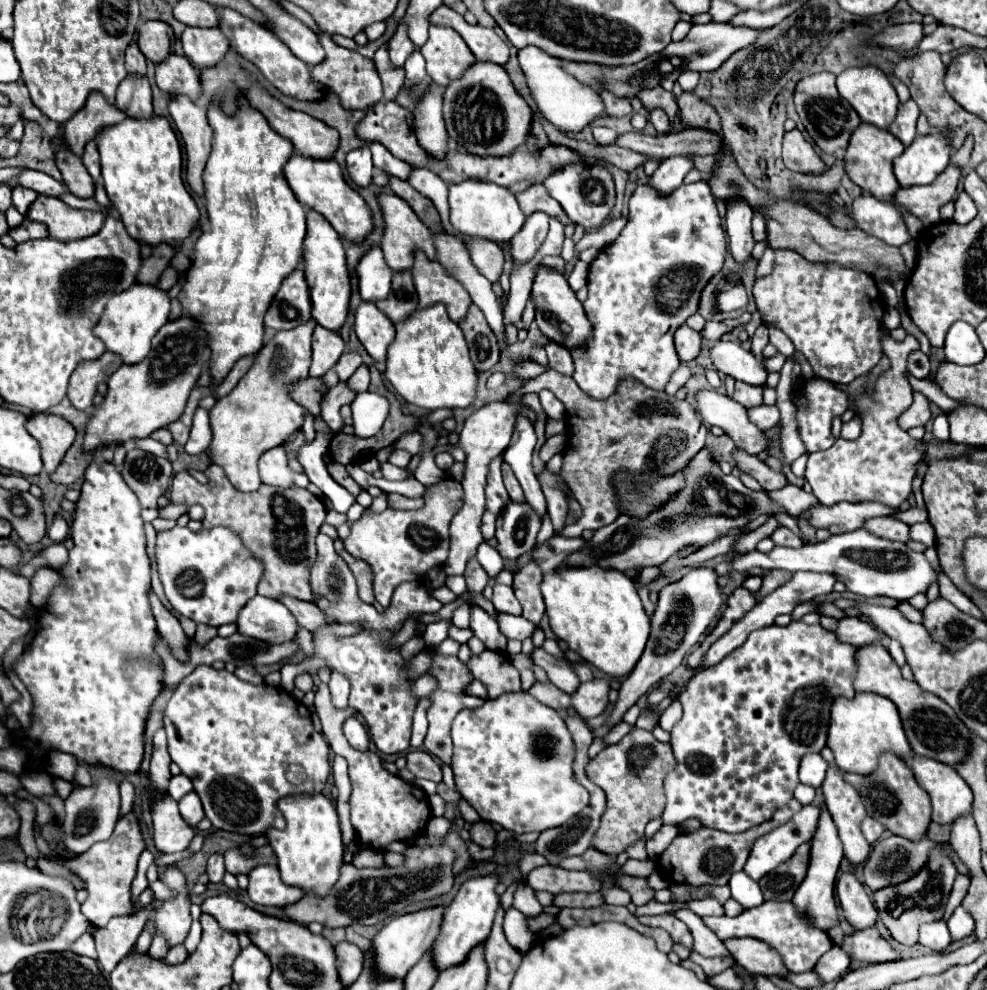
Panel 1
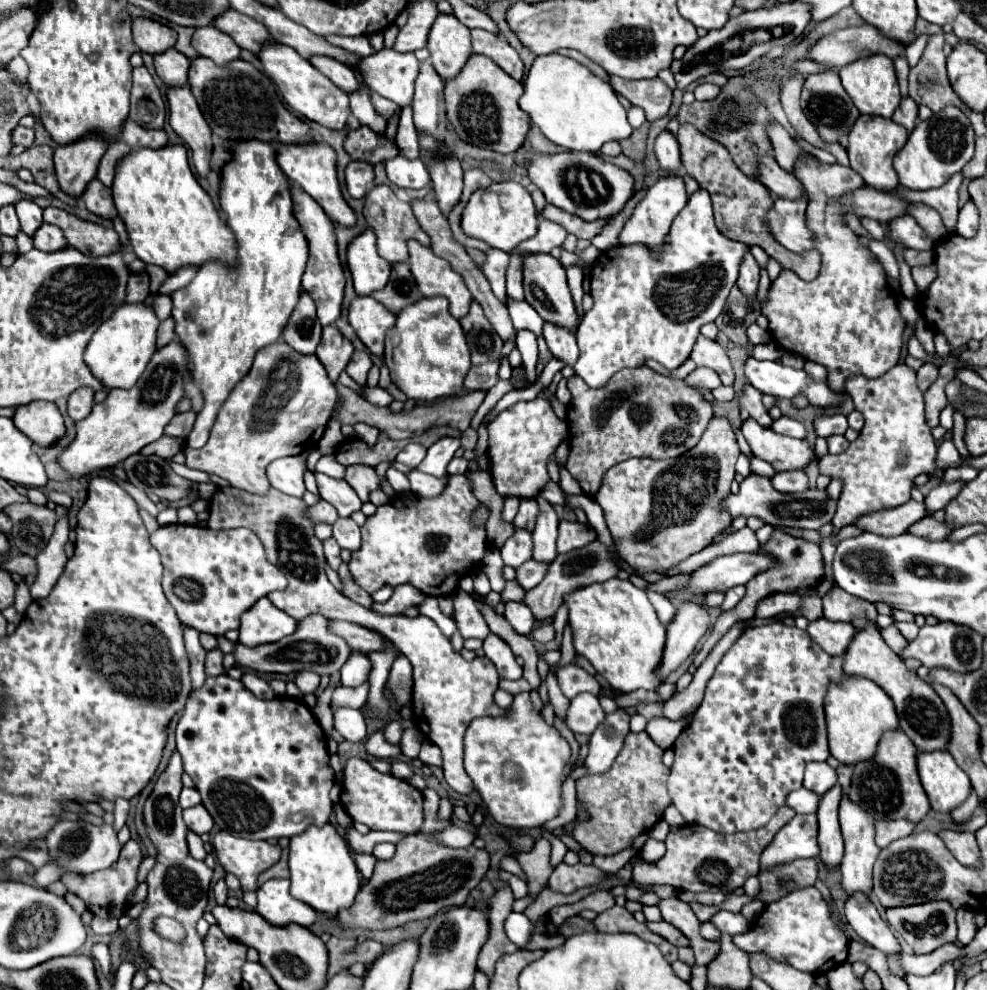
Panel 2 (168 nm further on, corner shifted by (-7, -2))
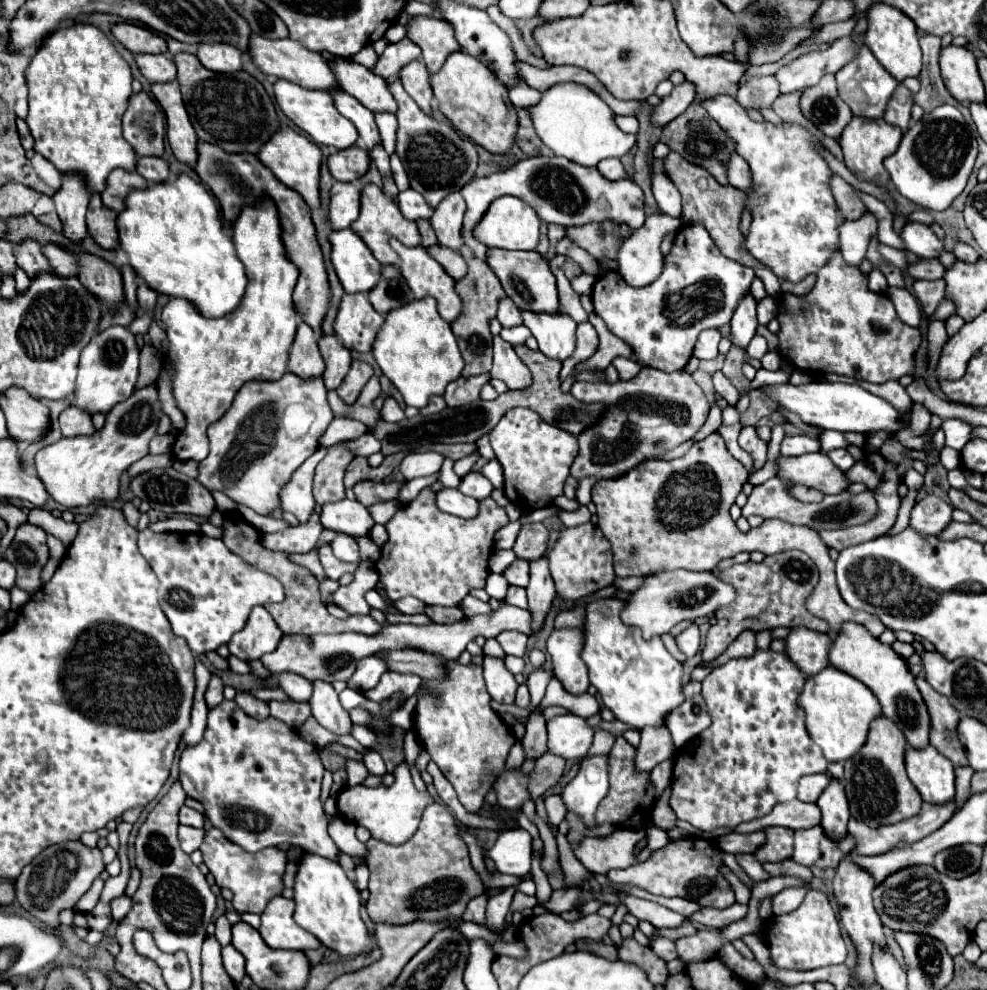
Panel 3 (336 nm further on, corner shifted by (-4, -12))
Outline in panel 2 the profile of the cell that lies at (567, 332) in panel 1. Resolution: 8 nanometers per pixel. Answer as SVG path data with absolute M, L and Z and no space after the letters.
M529 254L523 262L523 286L525 286L525 300L539 312L539 316L545 322L551 322L571 332L577 330L577 324L579 324L577 306L567 286L565 268L557 258L553 258L551 254Z

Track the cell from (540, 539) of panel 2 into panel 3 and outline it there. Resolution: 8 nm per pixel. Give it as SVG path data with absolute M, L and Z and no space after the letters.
M542 556L540 560L534 560L530 564L530 584L528 584L528 612L532 614L532 630L538 634L544 624L546 616L552 608L552 600L556 598L554 580L548 570L548 560Z

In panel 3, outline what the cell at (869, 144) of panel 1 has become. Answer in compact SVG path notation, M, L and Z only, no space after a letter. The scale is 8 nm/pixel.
M854 116L840 136L844 164L850 168L850 172L854 176L858 176L858 180L866 180L876 186L888 186L890 176L888 176L882 160L898 150L900 140L902 140L902 130L896 126L890 126L882 118L880 120L860 120L860 116Z

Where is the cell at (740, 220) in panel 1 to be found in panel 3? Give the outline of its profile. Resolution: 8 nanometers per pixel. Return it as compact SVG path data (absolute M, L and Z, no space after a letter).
M748 294L740 306L736 308L734 316L732 316L732 344L740 350L746 350L750 340L756 334L758 328L758 320L756 320L756 300L752 298L752 294Z

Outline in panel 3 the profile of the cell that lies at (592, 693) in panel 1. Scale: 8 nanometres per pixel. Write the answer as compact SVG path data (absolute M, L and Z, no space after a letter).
M564 714L548 720L548 750L564 760L584 758L592 744L592 728L576 714Z

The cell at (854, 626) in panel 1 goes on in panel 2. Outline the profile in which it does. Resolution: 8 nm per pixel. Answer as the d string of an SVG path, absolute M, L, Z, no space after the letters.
M819 618L809 624L807 634L811 634L813 642L819 644L827 654L841 656L845 654L847 646L857 634L857 628L851 622L831 622L825 618Z

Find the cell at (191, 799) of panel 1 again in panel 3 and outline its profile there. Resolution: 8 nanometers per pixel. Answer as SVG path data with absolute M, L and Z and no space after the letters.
M180 826L178 838L180 838L180 848L186 854L192 854L194 850L200 848L200 844L204 840L204 830L202 828L192 828L192 826Z

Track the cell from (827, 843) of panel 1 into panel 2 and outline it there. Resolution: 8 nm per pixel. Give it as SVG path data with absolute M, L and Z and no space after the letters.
M835 784L831 790L827 790L819 802L817 818L819 818L819 858L827 870L839 868L839 862L843 860L843 836L839 830L839 818L837 808L839 800L843 796L843 790L839 784Z

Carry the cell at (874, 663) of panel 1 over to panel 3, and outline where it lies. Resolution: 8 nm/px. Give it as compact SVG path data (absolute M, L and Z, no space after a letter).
M846 622L840 626L838 636L834 638L828 658L830 658L830 664L834 664L838 670L848 672L850 676L854 676L856 680L860 680L872 690L872 694L878 698L882 706L882 714L890 718L904 732L912 748L926 748L930 744L928 742L930 716L916 688L914 676L910 674L908 664L902 656L896 656L896 652L892 652L890 646L882 644L878 638L868 634L864 626L856 622Z

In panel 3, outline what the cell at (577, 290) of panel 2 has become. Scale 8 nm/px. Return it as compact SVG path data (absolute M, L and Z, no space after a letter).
M616 358L612 364L616 366L620 380L632 380L640 372L640 366L636 362L632 362L632 360L626 360L626 358Z

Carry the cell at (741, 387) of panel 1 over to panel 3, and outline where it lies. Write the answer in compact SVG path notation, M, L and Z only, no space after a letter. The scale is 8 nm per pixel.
M744 426L742 428L738 442L740 442L742 450L746 450L752 456L752 460L754 460L754 472L760 470L764 466L764 462L766 462L768 444L756 436L756 430L752 426Z

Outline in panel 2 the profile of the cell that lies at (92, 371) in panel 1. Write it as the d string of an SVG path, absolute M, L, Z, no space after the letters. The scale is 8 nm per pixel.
M79 388L75 390L71 396L69 396L69 402L67 402L67 414L77 422L77 420L83 420L91 414L91 408L93 408L93 390L91 388Z

